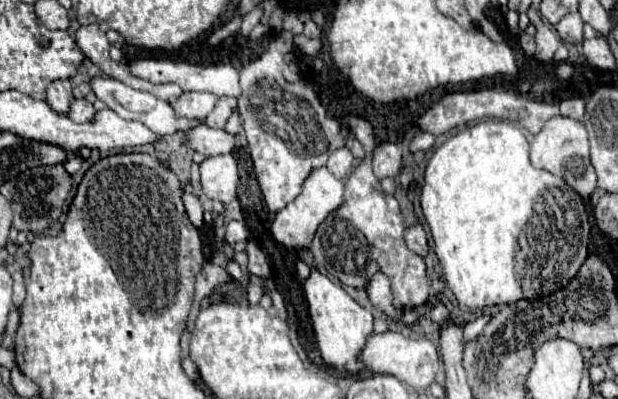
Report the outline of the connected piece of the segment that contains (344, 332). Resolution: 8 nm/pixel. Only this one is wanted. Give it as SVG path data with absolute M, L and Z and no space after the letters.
M311 269L311 275L303 283L303 291L309 303L309 315L313 321L313 331L317 339L317 347L327 365L337 369L345 369L349 373L363 371L363 363L357 359L367 335L373 333L373 315L365 307L361 307L343 287L335 285L327 275Z

